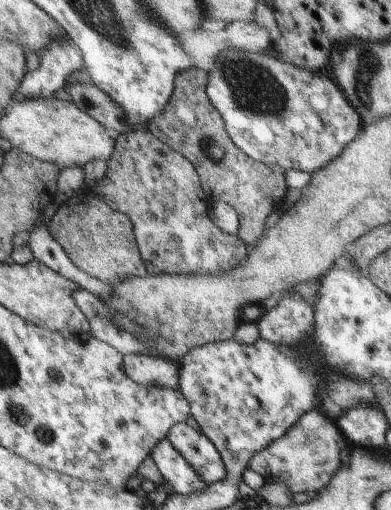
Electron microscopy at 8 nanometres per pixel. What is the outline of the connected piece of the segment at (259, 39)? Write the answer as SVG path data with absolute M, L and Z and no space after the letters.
M254 21L228 23L225 36L231 42L232 48L241 48L248 52L257 52L257 54L269 50L269 44L271 44L267 29L258 26Z

